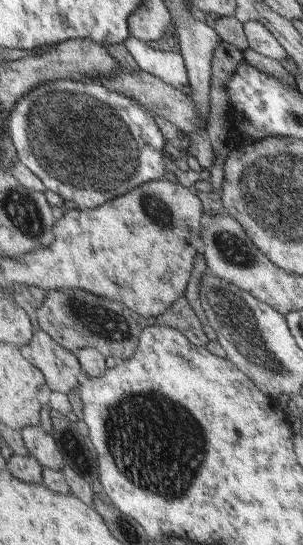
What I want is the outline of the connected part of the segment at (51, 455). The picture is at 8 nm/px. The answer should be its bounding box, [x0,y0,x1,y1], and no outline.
[19,426,62,470]

